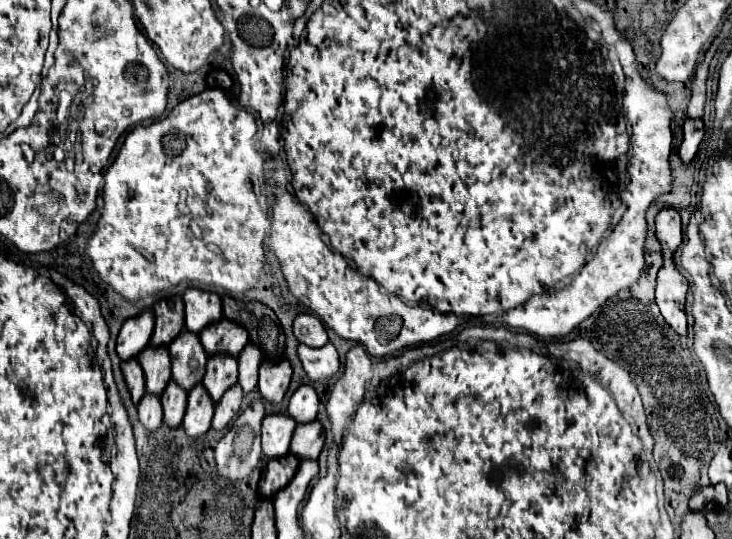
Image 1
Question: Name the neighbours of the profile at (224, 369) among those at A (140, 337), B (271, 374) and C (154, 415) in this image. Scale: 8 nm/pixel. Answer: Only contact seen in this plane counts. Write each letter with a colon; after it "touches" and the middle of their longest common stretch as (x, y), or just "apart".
A: apart
B: apart
C: apart

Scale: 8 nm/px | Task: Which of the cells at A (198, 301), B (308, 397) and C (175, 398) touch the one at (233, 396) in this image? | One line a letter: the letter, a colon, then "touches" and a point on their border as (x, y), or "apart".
A: apart
B: apart
C: apart

